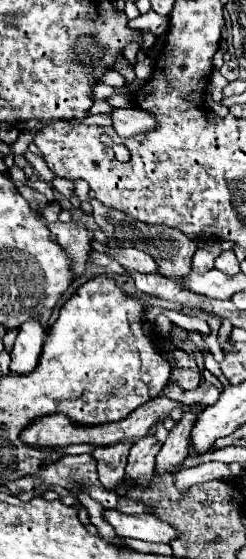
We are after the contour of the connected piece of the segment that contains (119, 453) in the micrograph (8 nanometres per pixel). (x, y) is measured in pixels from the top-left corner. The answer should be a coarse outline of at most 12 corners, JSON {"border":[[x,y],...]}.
{"border":[[132,440],[92,452],[98,478],[114,490],[124,478]]}

